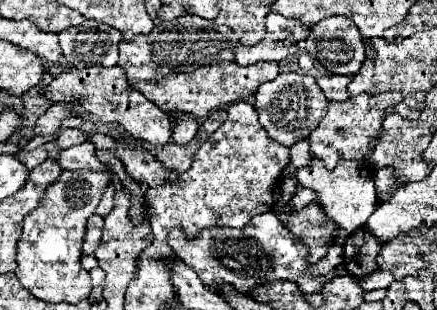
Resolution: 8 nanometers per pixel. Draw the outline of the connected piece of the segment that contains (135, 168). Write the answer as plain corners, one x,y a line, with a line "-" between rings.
93,134
89,136
89,142
93,142
97,148
109,148
115,152
115,156
125,164
127,174
133,176
135,182
143,184
145,188
161,186
165,182
177,182
179,174
167,170
155,156
151,156
145,148
131,148
123,146
121,142
115,142
113,138
105,134

